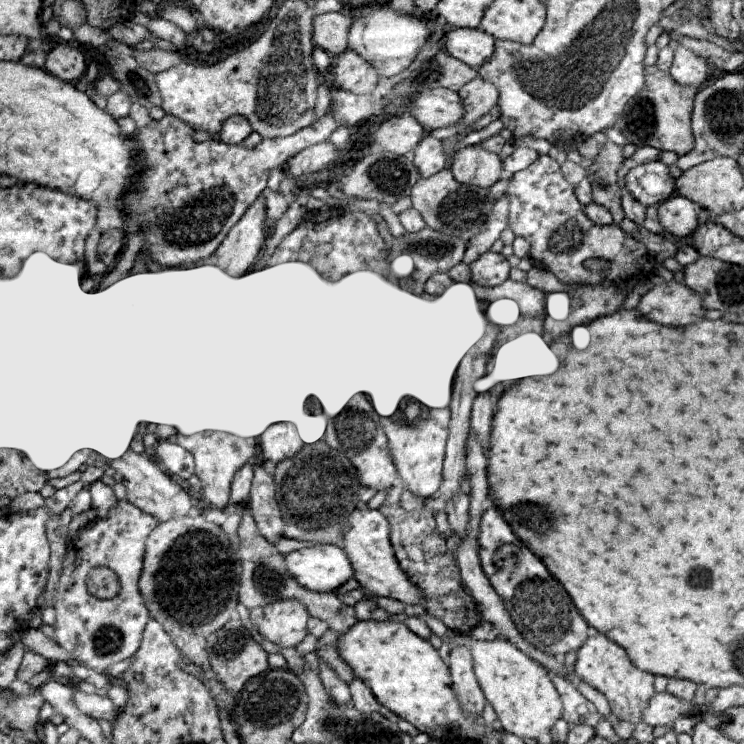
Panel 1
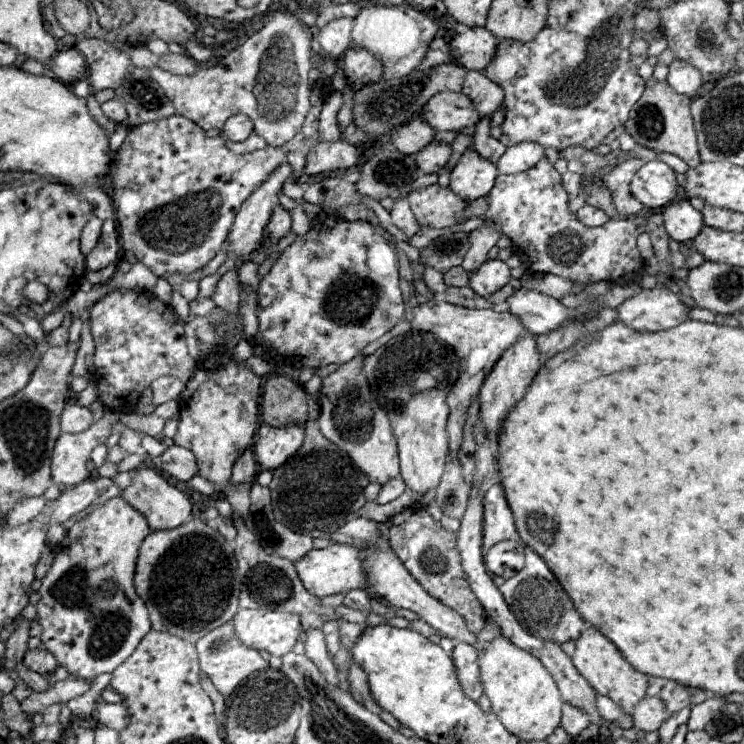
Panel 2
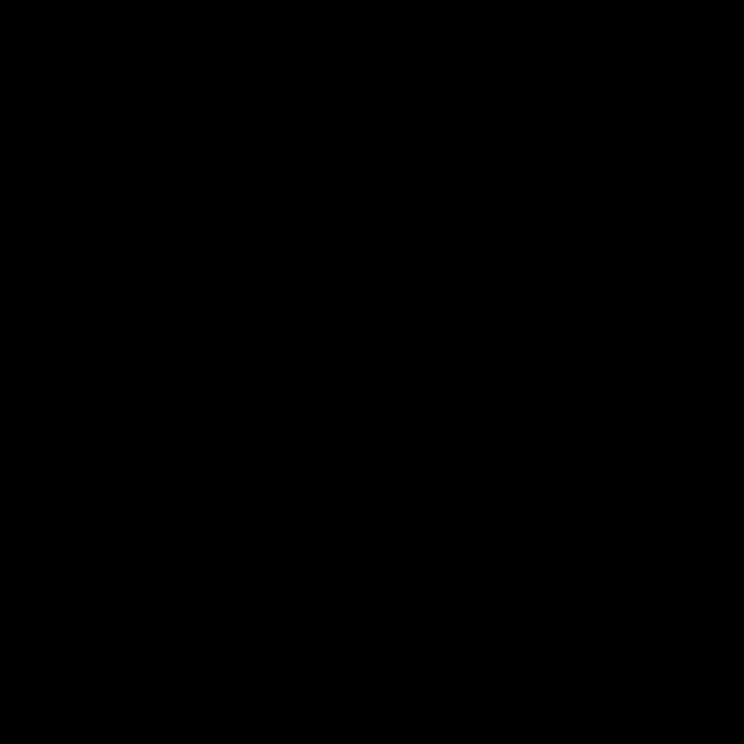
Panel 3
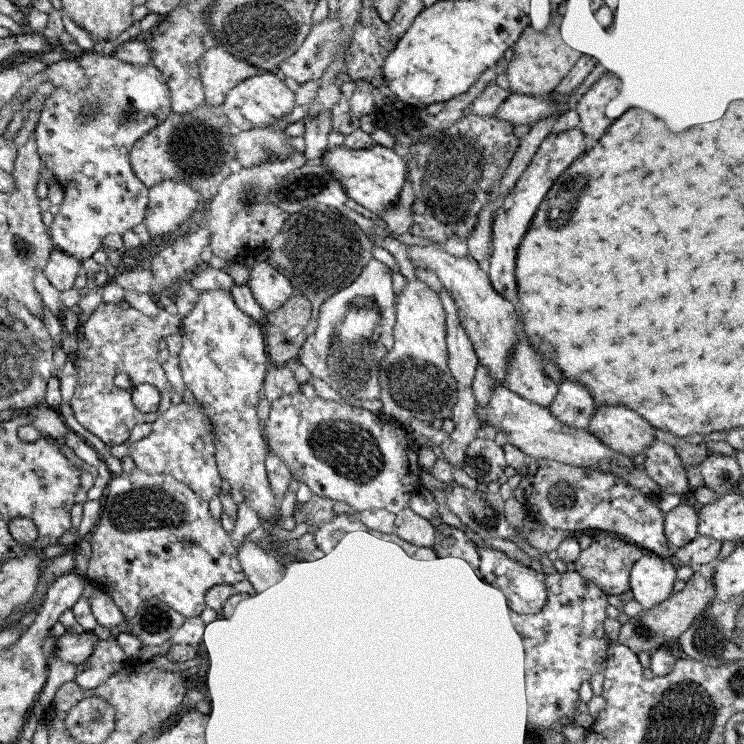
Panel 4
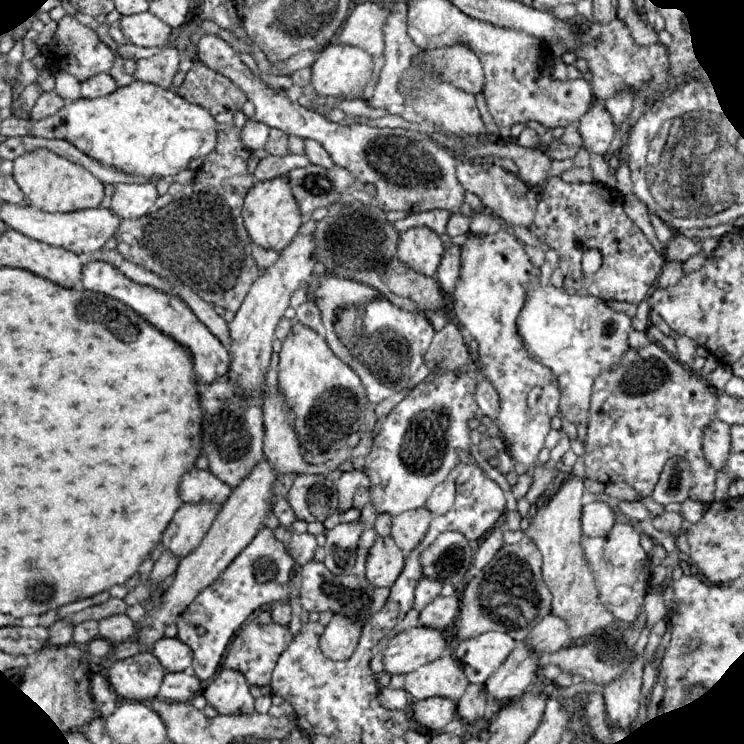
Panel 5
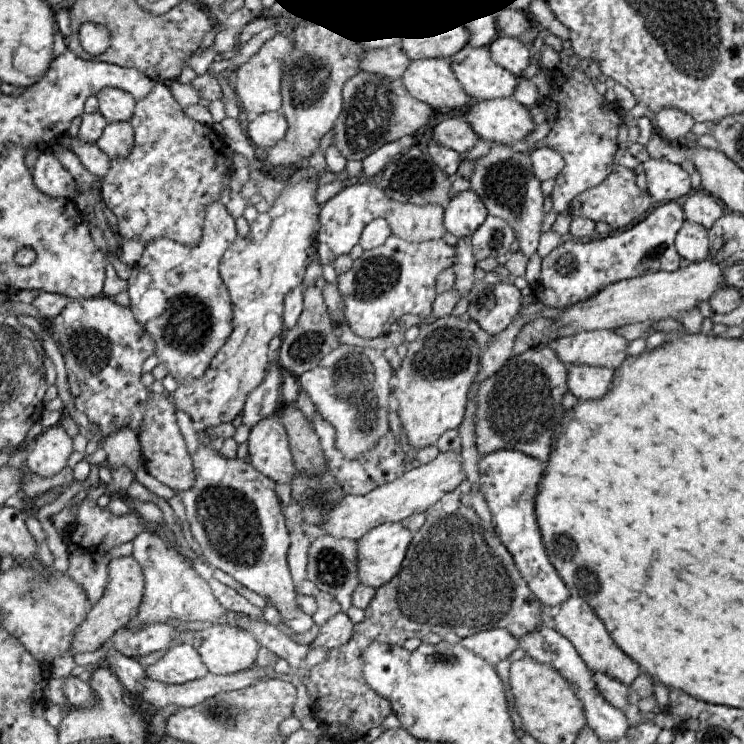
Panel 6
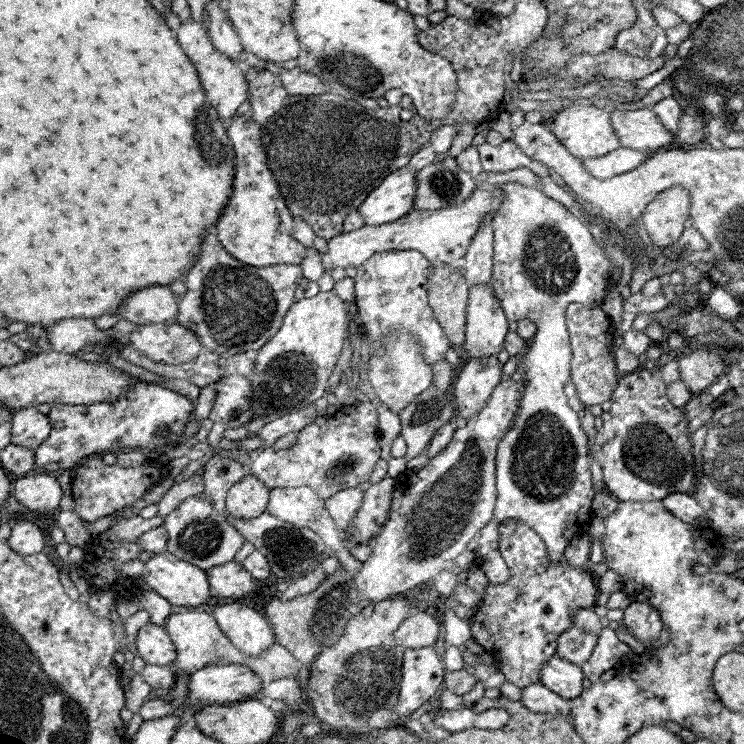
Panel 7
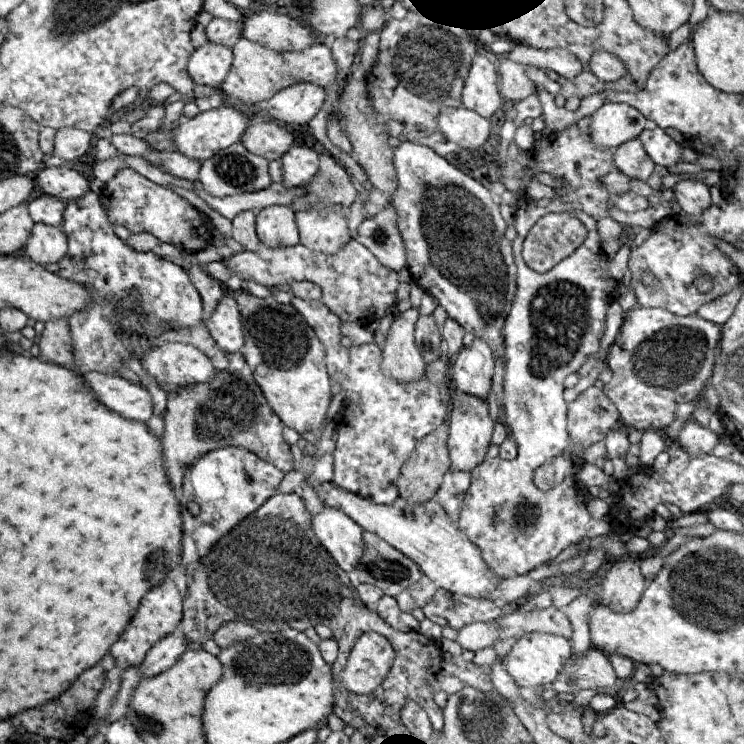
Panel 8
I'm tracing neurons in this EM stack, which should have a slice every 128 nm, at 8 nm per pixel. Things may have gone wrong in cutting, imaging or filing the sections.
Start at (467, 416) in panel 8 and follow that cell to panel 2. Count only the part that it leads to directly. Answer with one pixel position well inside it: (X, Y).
(275, 447)

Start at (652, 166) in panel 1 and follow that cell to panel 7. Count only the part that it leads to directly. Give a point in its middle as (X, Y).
(40, 492)

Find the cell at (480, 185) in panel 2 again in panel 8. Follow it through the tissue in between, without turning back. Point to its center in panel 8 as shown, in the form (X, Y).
(275, 226)

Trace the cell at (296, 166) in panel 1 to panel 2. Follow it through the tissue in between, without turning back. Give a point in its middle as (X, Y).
(325, 158)

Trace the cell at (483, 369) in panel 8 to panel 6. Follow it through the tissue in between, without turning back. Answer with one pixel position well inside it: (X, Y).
(263, 403)

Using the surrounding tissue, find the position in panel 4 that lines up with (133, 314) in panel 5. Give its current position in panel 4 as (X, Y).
(551, 204)

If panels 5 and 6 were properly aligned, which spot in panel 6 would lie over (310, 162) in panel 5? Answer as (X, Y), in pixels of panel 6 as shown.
(312, 583)

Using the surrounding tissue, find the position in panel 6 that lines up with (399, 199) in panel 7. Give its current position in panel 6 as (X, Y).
(383, 547)

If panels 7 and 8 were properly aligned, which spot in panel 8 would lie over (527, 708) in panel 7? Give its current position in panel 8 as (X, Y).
(595, 78)

